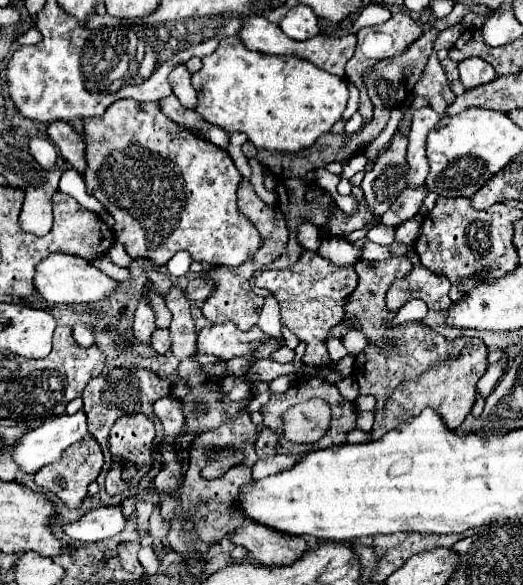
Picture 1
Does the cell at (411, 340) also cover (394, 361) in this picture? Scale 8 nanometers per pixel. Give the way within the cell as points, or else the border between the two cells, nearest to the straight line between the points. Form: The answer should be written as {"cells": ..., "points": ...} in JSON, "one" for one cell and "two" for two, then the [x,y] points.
{"cells":"one","points":[[408,355]]}

